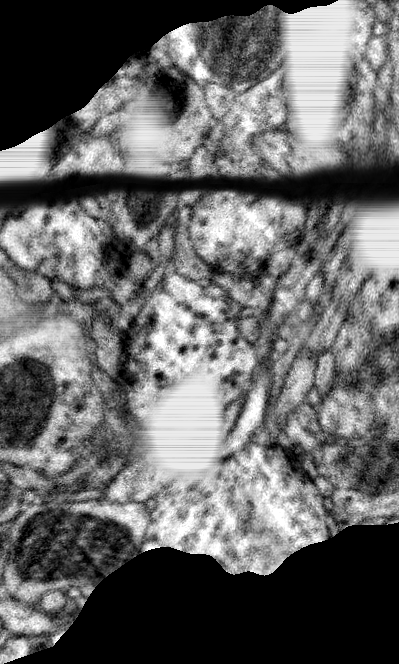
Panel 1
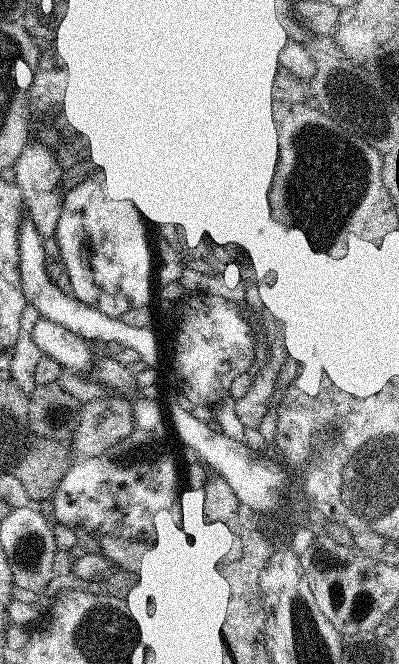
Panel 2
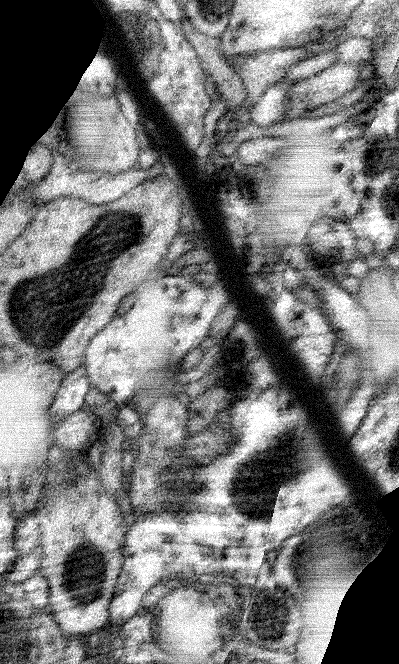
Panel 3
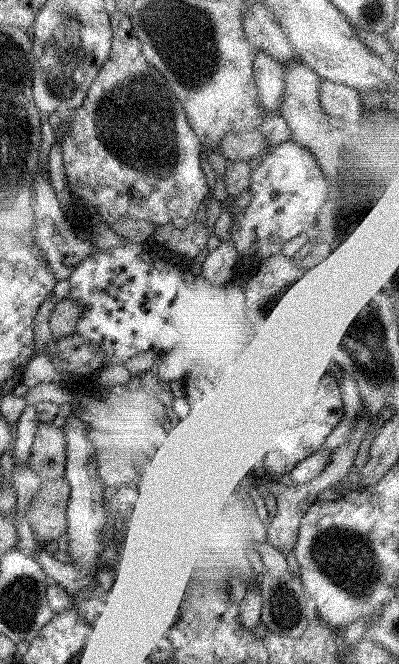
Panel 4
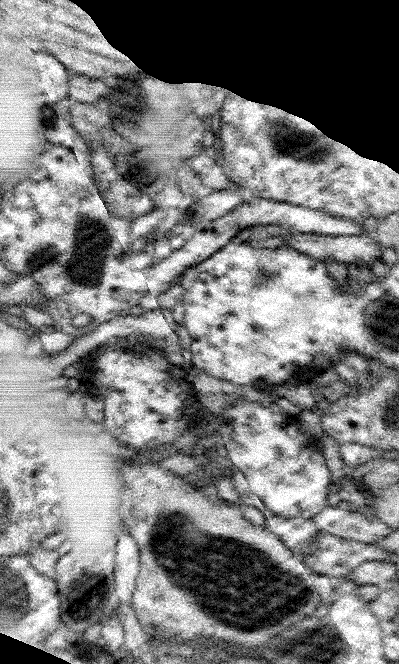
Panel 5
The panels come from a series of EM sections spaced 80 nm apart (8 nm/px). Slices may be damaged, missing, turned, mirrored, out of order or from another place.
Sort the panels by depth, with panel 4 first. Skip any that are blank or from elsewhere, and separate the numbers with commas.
4, 1, 2, 5, 3

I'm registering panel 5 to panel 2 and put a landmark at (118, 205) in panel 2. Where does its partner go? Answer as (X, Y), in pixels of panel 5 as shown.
(291, 314)

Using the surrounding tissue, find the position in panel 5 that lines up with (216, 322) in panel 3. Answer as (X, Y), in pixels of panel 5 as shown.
(250, 393)

